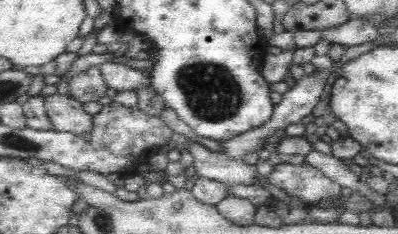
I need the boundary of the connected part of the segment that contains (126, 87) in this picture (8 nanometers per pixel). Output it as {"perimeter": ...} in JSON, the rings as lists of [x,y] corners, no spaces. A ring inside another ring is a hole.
{"perimeter":[[[108,61],[99,67],[108,88],[114,88],[118,93],[151,86],[151,77],[148,74],[128,65]]]}

